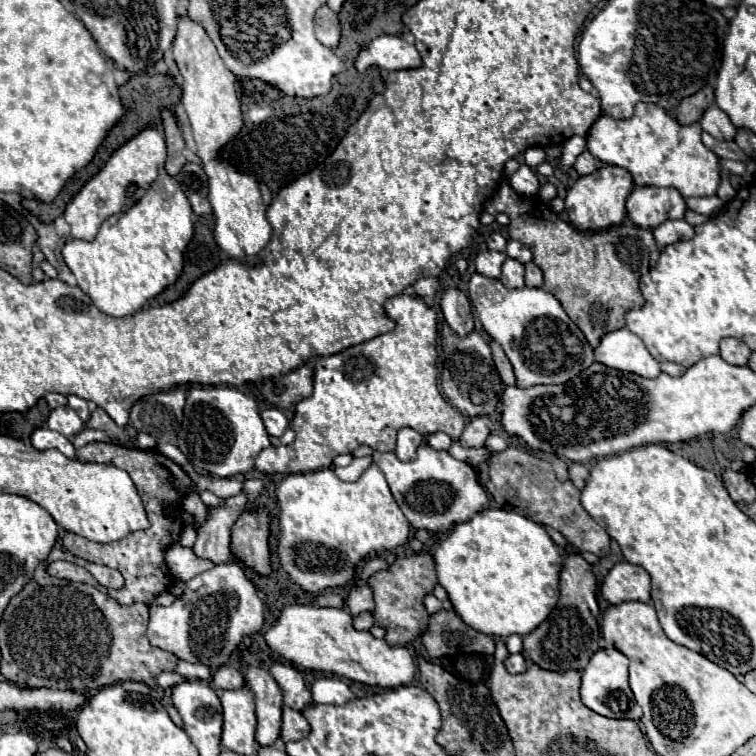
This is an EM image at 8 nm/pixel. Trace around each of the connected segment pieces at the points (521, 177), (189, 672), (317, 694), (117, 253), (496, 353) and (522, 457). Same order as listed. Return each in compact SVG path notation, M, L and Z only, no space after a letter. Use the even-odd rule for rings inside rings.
M520 165L520 169L510 177L512 189L516 189L520 195L536 195L540 189L540 181L534 169L528 165Z
M178 661L176 673L180 673L182 677L188 677L188 679L200 679L200 681L210 679L210 669L206 665L200 665L200 663L194 665L194 663L186 663L186 661Z
M324 677L314 681L312 685L312 699L316 703L332 703L332 705L346 705L354 699L354 693L350 691L350 687L340 681L340 679L332 679L332 677Z
M160 171L146 195L128 211L108 217L92 241L70 237L62 249L62 257L74 273L78 287L100 311L112 317L124 317L144 307L178 279L184 249L192 233L192 209L180 183L166 171Z
M492 341L492 343L490 343L490 349L492 349L492 357L494 357L496 369L498 369L498 373L500 373L500 379L504 381L504 385L514 385L514 381L516 381L516 379L514 379L514 371L512 371L512 365L510 365L508 357L504 355L504 351L502 351L500 343Z
M508 447L506 451L492 455L490 481L486 483L486 491L488 491L488 485L490 485L492 499L502 509L524 515L540 525L554 527L578 551L590 551L598 557L606 557L610 553L610 535L580 505L580 489L570 479L560 481L548 461L524 449Z

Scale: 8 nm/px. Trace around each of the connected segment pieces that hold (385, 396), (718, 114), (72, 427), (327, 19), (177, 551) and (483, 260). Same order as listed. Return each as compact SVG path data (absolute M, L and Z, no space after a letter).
M398 295L384 303L386 317L394 321L394 329L378 335L366 343L348 347L340 353L318 357L314 363L314 391L308 399L296 405L296 413L292 419L292 429L296 431L296 439L292 445L268 447L258 455L260 473L308 473L324 467L332 467L336 455L352 453L360 445L370 445L376 451L394 451L396 449L396 433L402 427L412 427L420 431L424 437L432 433L448 433L452 439L458 439L464 431L462 413L452 407L438 391L438 371L436 371L436 311L432 311L420 297L416 295Z
M712 105L706 109L706 113L700 119L700 125L704 131L708 131L718 139L732 139L736 135L736 127L718 105Z
M68 405L54 409L54 411L50 413L46 423L48 423L50 429L54 429L54 431L66 435L66 437L74 437L74 435L84 427L82 419L80 419L80 417L76 415L76 411L74 411L72 407L68 407Z
M320 7L316 11L316 19L314 19L314 25L316 25L316 37L322 45L334 49L338 45L338 39L340 39L340 21L338 21L338 15L334 11L330 11L330 7Z
M176 545L166 549L166 565L170 573L182 581L190 581L192 577L200 575L202 571L208 571L214 567L212 563L206 563L206 559L198 559L192 549L176 547Z
M482 251L476 255L474 259L474 265L476 265L476 271L480 275L490 275L490 277L500 277L500 269L502 269L502 263L506 259L506 253L500 253L500 251Z

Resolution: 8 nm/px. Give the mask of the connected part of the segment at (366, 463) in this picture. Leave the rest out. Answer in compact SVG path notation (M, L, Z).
M356 457L348 467L336 467L334 473L342 479L342 481L356 481L372 463L372 457Z

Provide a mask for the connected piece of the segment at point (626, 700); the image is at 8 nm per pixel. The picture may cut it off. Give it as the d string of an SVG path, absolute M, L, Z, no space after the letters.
M614 647L598 649L590 657L588 665L582 671L580 697L588 709L604 717L612 717L612 719L640 719L642 717L642 709L638 707L634 693L628 685L628 659Z

